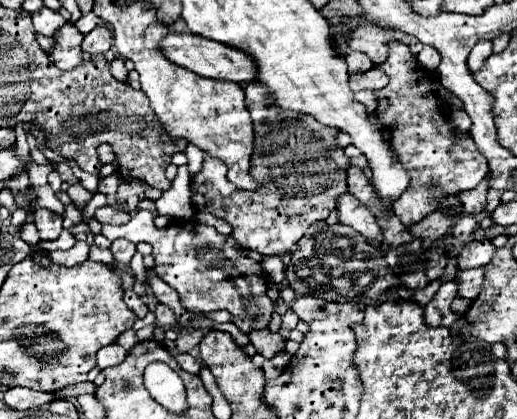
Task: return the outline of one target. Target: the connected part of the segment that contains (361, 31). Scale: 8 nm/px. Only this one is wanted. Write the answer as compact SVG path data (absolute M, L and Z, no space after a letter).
M356 22L354 28L350 30L350 48L368 54L374 64L386 62L386 58L388 58L388 42L390 40L398 40L398 42L408 44L414 54L418 54L422 50L422 44L416 38L394 32L394 30L378 28L376 24L370 24L370 22L366 22L366 24Z

